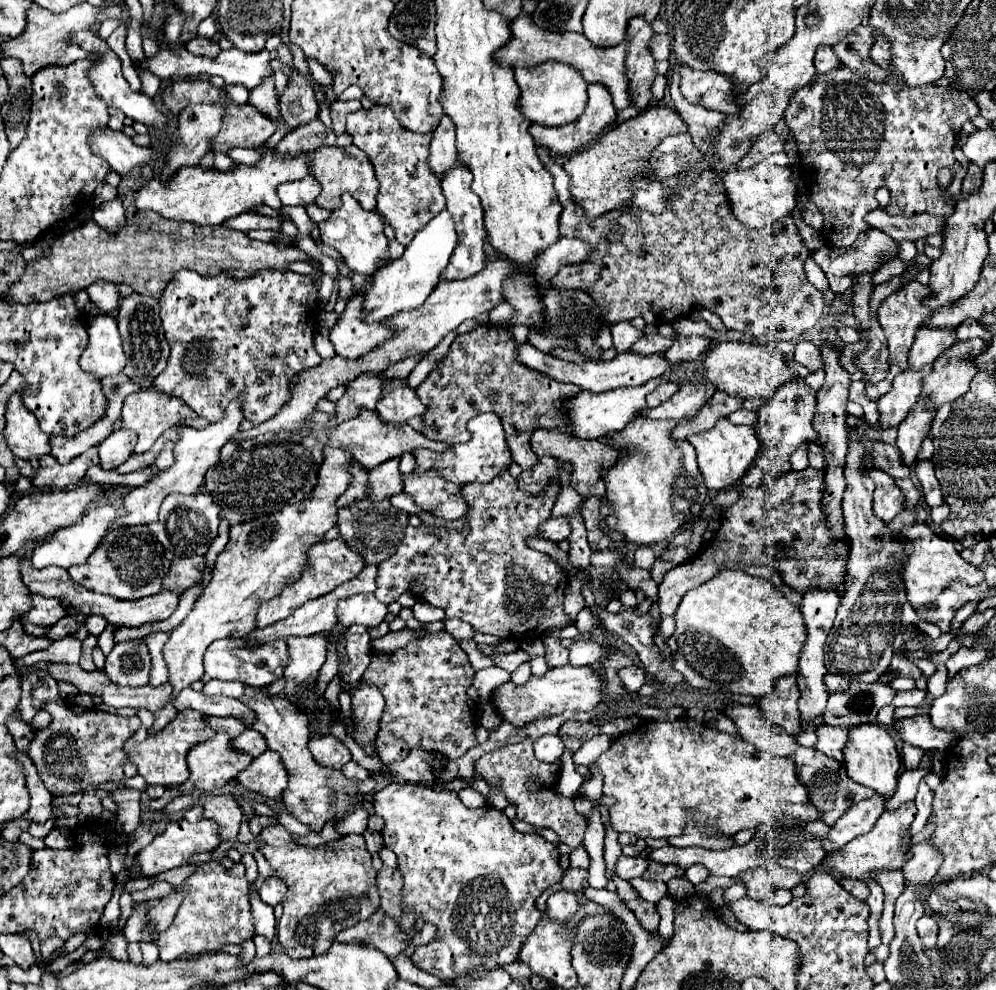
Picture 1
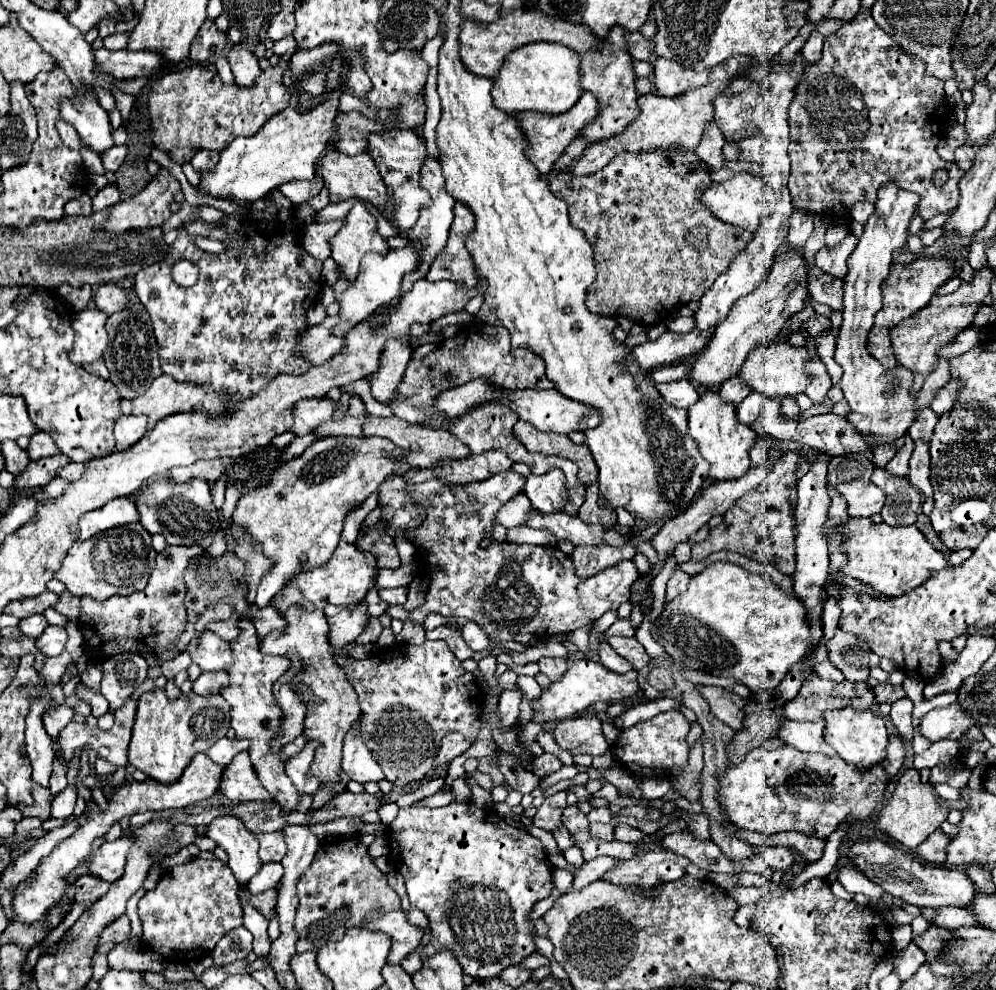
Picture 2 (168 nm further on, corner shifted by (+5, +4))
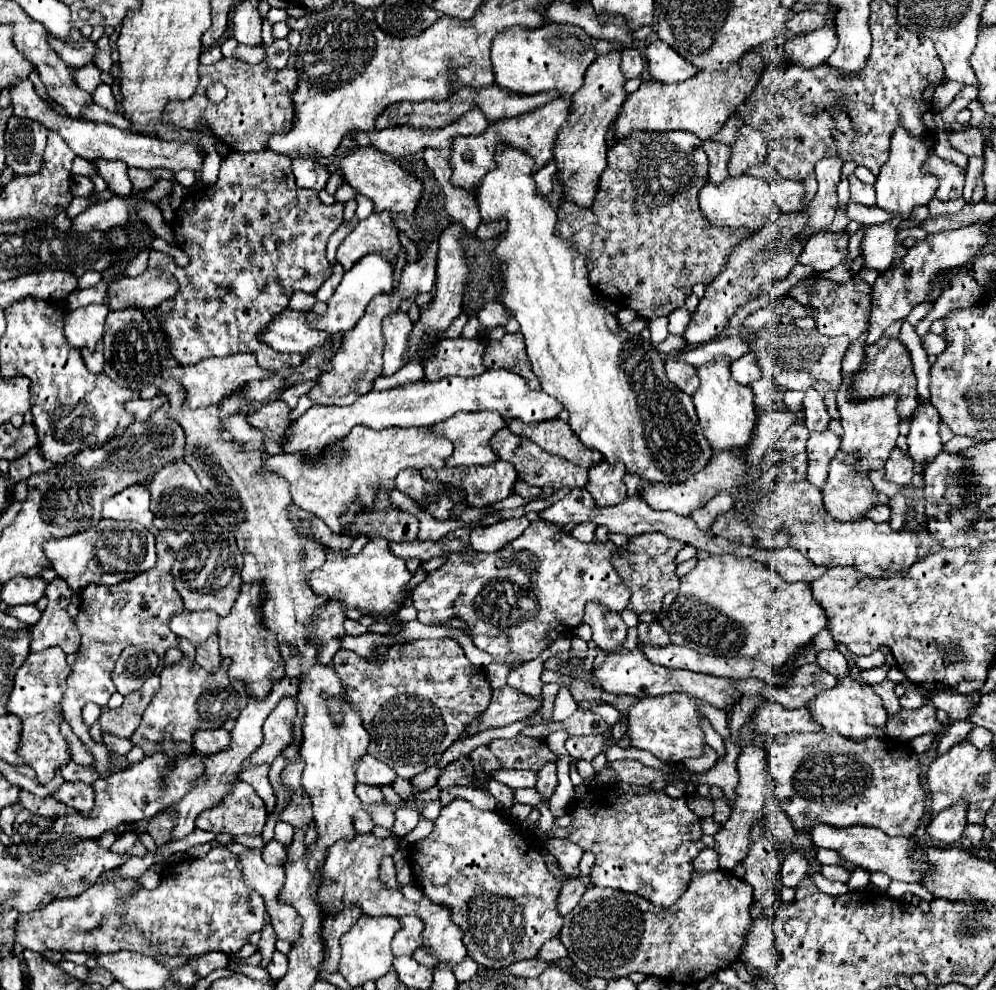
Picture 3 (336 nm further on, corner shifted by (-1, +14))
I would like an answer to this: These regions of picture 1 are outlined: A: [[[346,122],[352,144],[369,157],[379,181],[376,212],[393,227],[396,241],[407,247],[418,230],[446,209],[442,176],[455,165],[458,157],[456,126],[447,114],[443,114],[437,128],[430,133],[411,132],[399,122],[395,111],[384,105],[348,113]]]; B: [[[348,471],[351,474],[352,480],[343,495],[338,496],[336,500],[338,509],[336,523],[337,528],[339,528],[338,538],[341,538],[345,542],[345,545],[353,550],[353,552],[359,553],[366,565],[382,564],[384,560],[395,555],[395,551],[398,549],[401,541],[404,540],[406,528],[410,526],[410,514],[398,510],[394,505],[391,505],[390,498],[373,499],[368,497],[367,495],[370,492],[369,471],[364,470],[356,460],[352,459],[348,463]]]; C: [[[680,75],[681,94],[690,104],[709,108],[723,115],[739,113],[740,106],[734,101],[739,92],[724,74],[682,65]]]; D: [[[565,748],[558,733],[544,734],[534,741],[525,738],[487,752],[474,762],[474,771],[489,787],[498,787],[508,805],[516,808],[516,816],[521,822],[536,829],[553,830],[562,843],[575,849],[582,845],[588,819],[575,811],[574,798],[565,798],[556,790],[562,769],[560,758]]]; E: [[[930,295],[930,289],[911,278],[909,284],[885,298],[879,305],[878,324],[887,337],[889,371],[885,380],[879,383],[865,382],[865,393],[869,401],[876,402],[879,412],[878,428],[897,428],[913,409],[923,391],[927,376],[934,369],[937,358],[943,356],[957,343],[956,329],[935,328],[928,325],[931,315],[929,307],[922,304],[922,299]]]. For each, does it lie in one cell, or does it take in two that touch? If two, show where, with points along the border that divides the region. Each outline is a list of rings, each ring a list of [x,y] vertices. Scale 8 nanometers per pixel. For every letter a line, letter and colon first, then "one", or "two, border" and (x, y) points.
A: two, border (431, 132), (432, 137), (428, 147), (428, 166), (441, 179)
B: two, border (366, 496), (364, 495), (360, 499), (356, 499), (338, 509)
C: one
D: two, border (534, 741), (531, 746), (533, 754), (538, 759), (559, 763)
E: two, border (926, 320), (916, 329), (908, 349), (907, 366), (876, 401)

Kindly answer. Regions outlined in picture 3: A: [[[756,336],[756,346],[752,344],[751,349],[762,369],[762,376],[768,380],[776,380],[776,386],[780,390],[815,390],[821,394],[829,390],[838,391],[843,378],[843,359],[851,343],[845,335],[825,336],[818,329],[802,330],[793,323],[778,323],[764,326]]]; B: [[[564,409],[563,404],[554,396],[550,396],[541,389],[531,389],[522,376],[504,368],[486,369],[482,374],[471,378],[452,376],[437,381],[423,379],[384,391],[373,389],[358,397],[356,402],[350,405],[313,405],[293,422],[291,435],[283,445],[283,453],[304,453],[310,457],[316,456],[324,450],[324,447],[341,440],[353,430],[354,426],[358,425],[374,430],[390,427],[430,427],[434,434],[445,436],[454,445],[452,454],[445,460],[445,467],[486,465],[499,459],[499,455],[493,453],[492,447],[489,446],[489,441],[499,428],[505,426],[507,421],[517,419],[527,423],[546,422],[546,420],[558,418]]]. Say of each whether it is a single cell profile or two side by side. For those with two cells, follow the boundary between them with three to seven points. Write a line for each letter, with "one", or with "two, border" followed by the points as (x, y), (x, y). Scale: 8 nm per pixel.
A: one
B: two, border (505, 422), (492, 410), (457, 411), (444, 419), (436, 421), (430, 427)

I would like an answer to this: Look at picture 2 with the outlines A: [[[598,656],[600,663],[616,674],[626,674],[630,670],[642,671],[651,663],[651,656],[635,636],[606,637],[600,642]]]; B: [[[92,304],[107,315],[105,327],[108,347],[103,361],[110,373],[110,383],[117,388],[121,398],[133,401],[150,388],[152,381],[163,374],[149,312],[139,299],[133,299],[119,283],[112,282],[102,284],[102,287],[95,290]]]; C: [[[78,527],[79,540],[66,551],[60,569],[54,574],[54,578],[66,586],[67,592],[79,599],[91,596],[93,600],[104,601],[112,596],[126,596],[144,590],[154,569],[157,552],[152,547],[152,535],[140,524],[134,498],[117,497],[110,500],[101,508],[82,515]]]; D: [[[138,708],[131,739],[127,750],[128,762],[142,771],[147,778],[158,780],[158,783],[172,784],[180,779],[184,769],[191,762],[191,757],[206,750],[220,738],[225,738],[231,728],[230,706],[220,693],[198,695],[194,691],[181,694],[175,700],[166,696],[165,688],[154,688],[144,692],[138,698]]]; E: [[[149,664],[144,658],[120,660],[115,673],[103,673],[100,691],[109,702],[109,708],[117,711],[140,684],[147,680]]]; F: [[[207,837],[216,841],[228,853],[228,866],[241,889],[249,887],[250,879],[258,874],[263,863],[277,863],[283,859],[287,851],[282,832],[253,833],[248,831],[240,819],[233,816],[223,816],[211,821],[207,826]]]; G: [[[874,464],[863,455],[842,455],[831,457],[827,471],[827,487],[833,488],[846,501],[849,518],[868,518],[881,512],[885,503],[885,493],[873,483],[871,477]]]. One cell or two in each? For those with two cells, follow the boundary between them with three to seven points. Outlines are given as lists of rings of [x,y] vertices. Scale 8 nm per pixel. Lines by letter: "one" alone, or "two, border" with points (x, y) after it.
A: two, border (605, 640), (620, 655), (633, 669)
B: two, border (132, 298), (124, 308), (107, 317)
C: two, border (139, 521), (117, 525), (99, 531), (85, 539), (79, 539)
D: one
E: one
F: two, border (255, 833), (254, 835), (258, 840), (257, 853), (262, 863)
G: one

